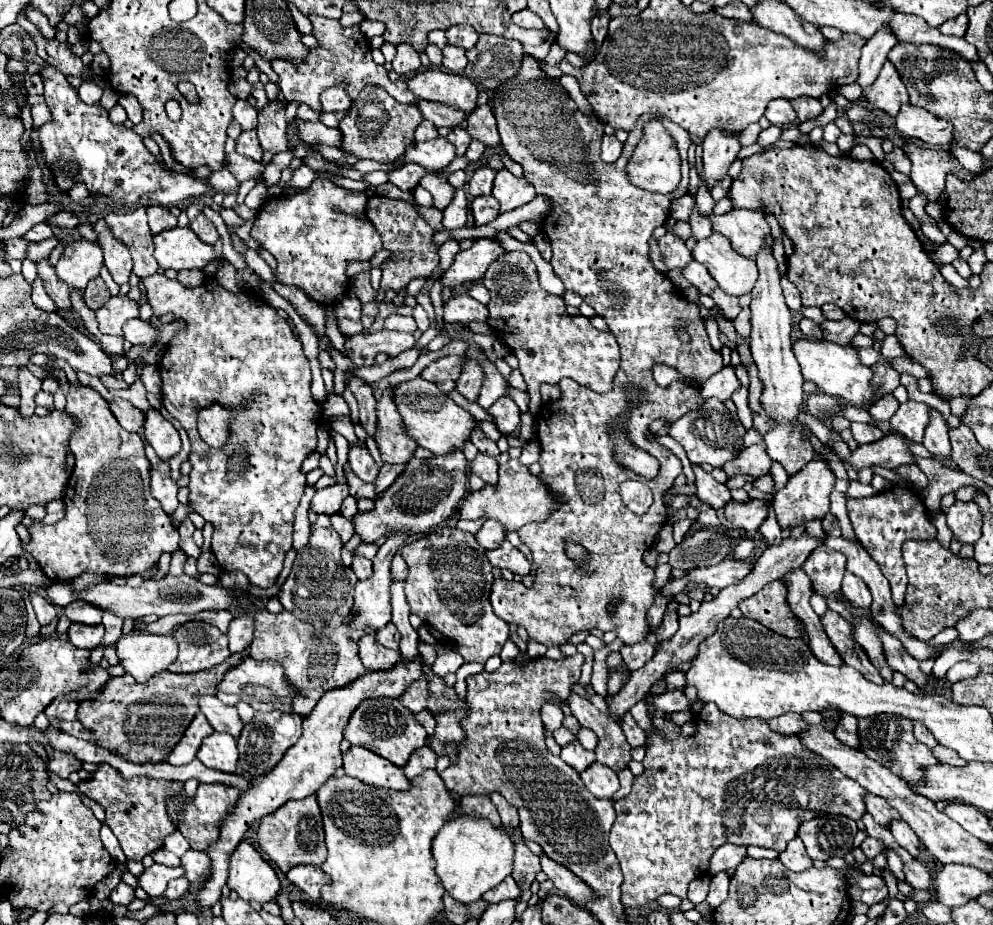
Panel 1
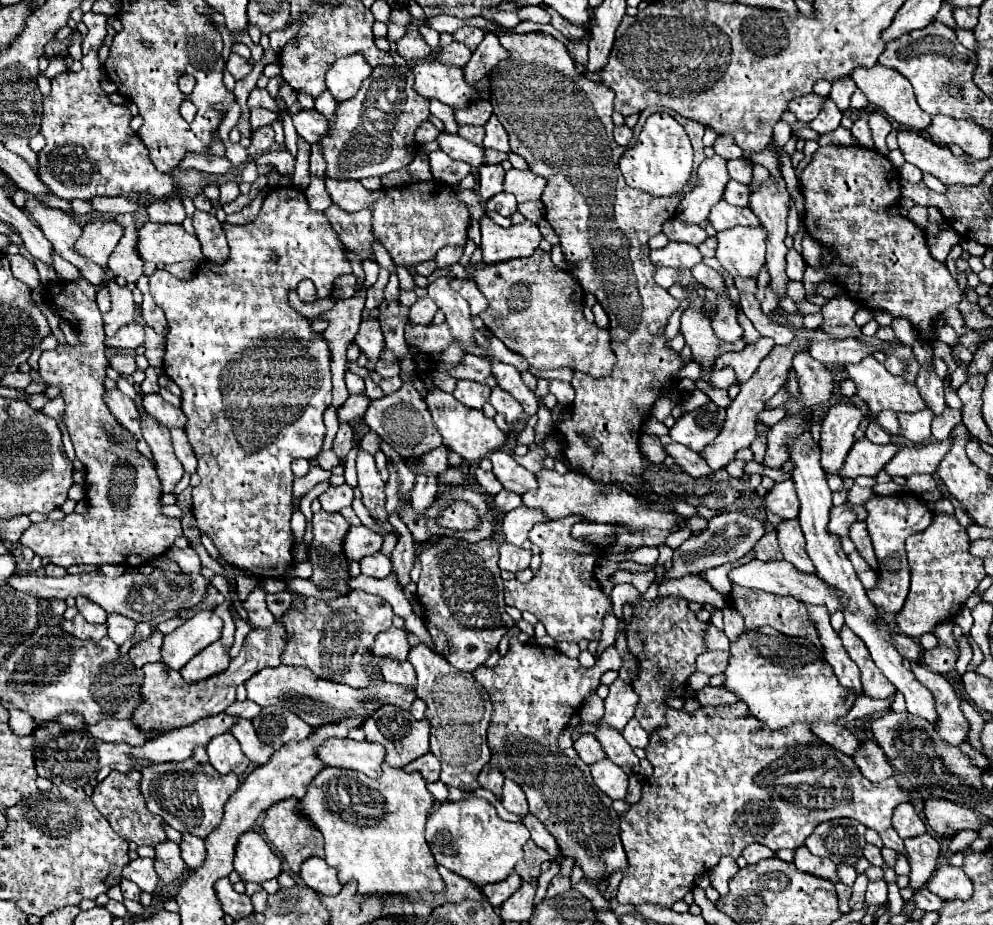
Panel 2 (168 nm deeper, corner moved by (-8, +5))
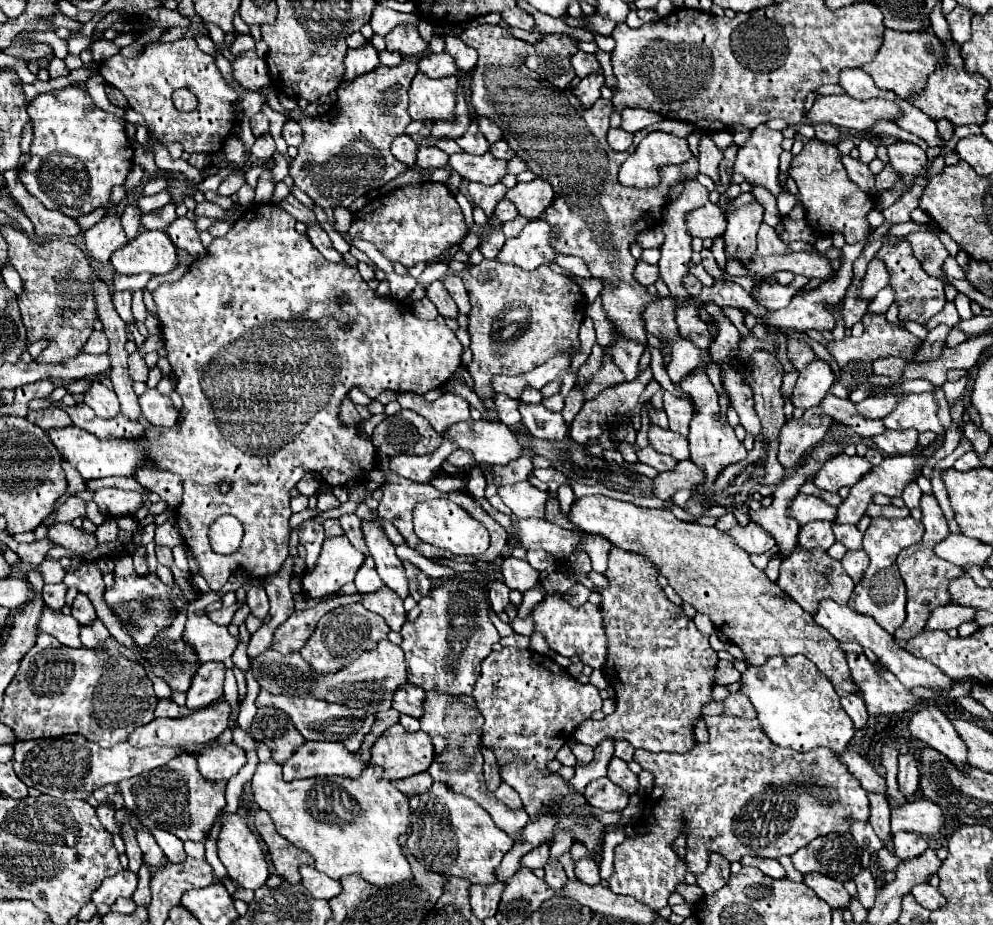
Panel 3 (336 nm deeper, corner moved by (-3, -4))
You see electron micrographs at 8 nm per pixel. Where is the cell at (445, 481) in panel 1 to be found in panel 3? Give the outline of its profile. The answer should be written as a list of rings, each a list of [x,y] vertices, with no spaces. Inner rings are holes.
[[[345,535],[325,539],[313,573],[303,575],[303,591],[309,597],[335,593],[341,585],[351,583],[363,565],[365,553],[355,549]]]

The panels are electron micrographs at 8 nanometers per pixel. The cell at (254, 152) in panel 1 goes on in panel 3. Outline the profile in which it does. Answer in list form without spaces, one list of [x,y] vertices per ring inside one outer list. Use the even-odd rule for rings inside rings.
[[[265,133],[265,135],[261,135],[259,139],[255,139],[255,143],[253,143],[253,147],[251,147],[251,153],[253,153],[253,157],[257,157],[257,159],[261,159],[261,161],[271,159],[273,153],[275,153],[275,143],[273,143],[271,133]]]

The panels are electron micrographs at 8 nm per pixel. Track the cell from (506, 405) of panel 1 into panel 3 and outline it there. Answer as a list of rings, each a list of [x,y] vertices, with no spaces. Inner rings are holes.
[[[497,393],[493,397],[493,403],[495,403],[495,411],[497,411],[501,423],[513,427],[513,425],[517,425],[521,421],[519,419],[519,411],[515,407],[515,399],[511,399],[511,397],[503,395],[503,393]]]

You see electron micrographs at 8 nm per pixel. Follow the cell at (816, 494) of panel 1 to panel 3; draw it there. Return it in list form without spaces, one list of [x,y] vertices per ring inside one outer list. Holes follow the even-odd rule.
[[[895,395],[887,397],[867,397],[861,403],[855,403],[857,411],[865,419],[883,419],[891,413],[891,407],[895,407]]]

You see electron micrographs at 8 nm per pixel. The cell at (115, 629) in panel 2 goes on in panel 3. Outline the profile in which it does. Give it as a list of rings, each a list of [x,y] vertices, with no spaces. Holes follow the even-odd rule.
[[[95,619],[95,623],[91,623],[91,625],[87,625],[87,627],[83,627],[83,629],[81,629],[83,645],[93,647],[93,649],[95,649],[95,645],[105,643],[109,637],[111,637],[111,633],[107,631],[107,627],[103,625],[103,621],[101,621],[101,619]]]

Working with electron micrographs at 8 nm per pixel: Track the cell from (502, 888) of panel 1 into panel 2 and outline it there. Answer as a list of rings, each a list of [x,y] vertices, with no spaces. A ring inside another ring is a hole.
[[[512,872],[510,878],[506,878],[504,882],[496,884],[496,886],[482,886],[480,892],[484,892],[486,900],[496,908],[496,906],[500,906],[508,896],[512,896],[512,894],[520,888],[520,882],[522,882],[522,878],[520,878],[516,872]]]

